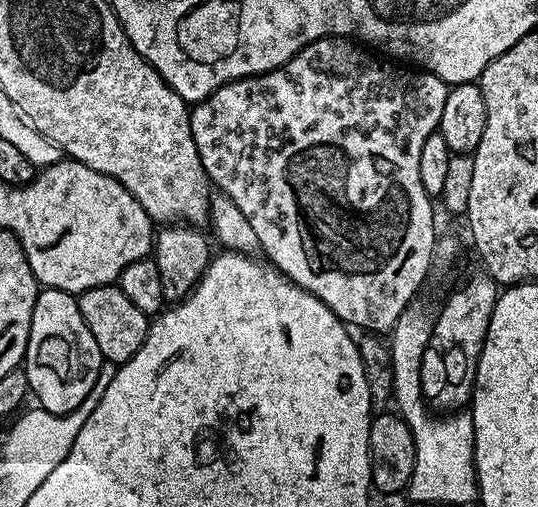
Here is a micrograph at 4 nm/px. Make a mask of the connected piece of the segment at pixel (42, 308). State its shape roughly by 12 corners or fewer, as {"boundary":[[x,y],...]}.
{"boundary":[[43,288],[25,371],[38,407],[60,416],[105,367],[72,293]]}

